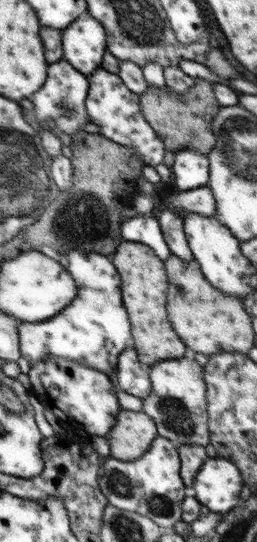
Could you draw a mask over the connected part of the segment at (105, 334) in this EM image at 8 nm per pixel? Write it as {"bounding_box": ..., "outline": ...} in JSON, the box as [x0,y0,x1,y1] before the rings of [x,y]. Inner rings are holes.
{"bounding_box":[17,250,134,382],"outline":[[[79,250],[54,254],[63,268],[74,278],[78,287],[75,302],[67,305],[63,314],[47,319],[47,322],[17,325],[21,357],[33,364],[47,361],[48,356],[63,358],[90,367],[115,382],[118,376],[118,358],[123,351],[134,347],[131,325],[126,311],[121,276],[110,256]]]}

